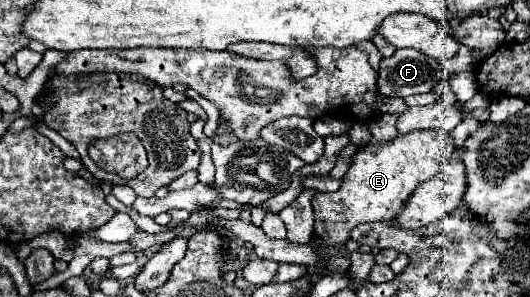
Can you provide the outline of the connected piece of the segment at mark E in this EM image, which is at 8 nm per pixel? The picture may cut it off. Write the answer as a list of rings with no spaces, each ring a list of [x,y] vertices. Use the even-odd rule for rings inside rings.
[[[441,129],[415,131],[405,137],[377,147],[361,149],[349,165],[343,185],[335,193],[315,193],[311,199],[315,211],[315,233],[311,243],[323,245],[345,245],[351,239],[351,231],[361,223],[391,221],[395,213],[407,205],[407,197],[451,159],[455,145],[451,133]]]

